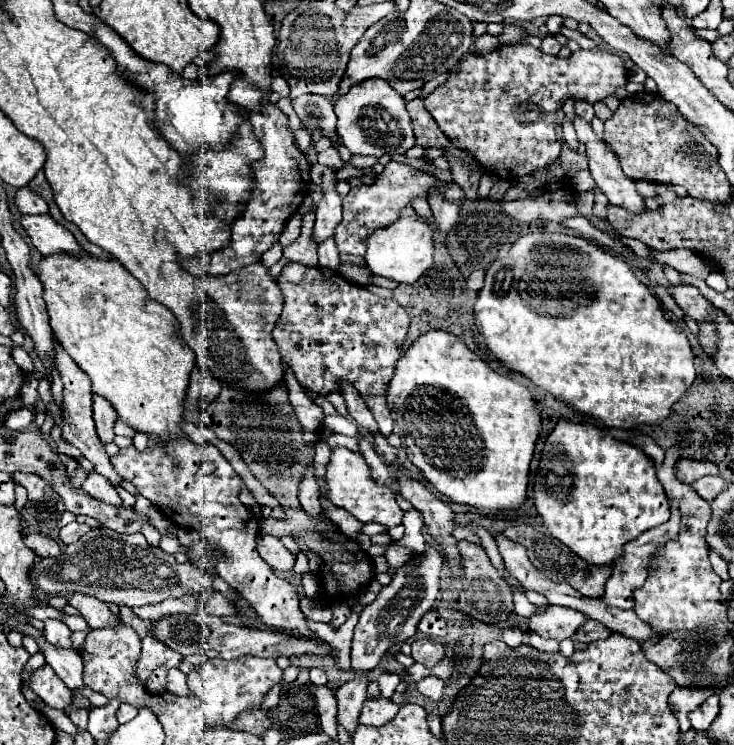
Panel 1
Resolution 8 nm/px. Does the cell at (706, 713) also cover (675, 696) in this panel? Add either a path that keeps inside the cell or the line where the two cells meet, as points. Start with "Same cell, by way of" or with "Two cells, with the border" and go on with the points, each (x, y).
Two cells, with the border (691, 727), (688, 715), (704, 703), (709, 696), (716, 693)

